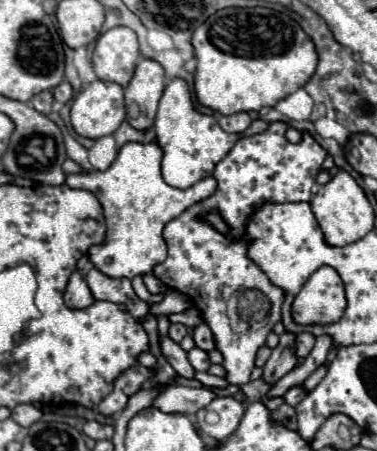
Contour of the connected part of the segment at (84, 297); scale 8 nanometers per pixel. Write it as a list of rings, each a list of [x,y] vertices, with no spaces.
[[[74,271],[70,281],[68,281],[68,287],[64,293],[64,303],[70,309],[84,309],[84,307],[90,307],[94,303],[94,297],[92,297],[84,277],[78,271]]]

